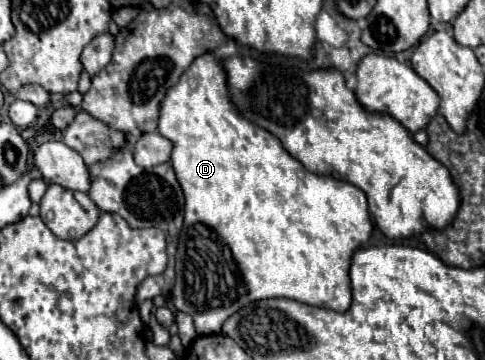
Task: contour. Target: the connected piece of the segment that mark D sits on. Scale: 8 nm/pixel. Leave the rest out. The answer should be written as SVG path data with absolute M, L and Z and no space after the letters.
M213 54L199 56L187 72L179 78L179 82L167 90L163 102L161 102L161 114L159 114L159 132L173 142L173 154L171 164L175 168L177 180L185 192L185 224L181 230L179 246L177 246L177 280L175 280L175 306L181 312L187 312L193 318L195 330L199 336L205 334L219 334L223 322L233 316L239 308L247 306L249 302L265 300L265 298L291 298L309 306L321 306L331 308L335 312L345 312L351 306L351 286L349 286L349 266L353 254L367 246L373 236L373 224L367 210L367 198L365 192L357 186L341 180L333 180L329 176L317 176L313 172L303 170L303 164L297 162L289 152L281 146L281 142L267 130L255 126L253 122L241 118L227 96L227 84L225 84L225 72L219 64L219 60Z

